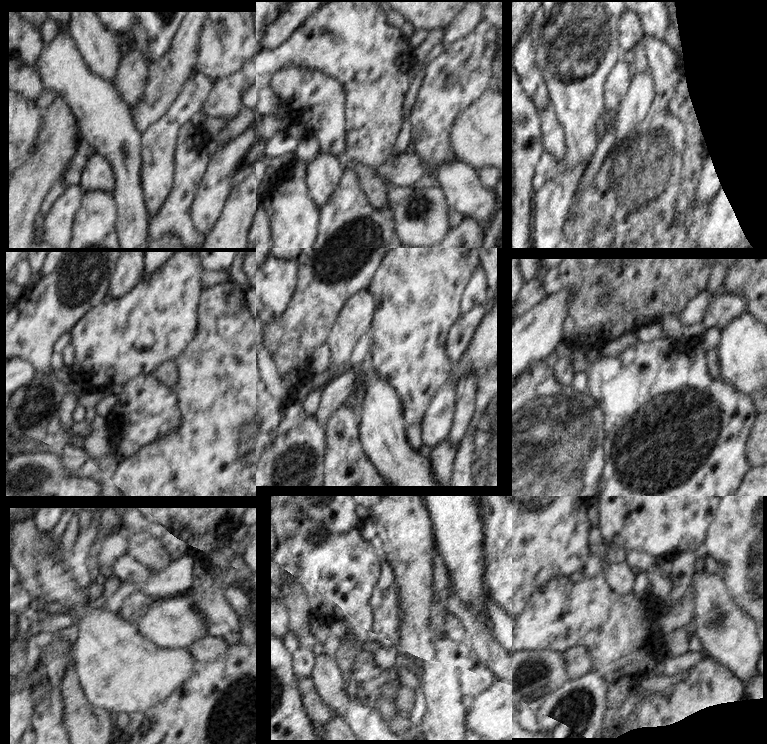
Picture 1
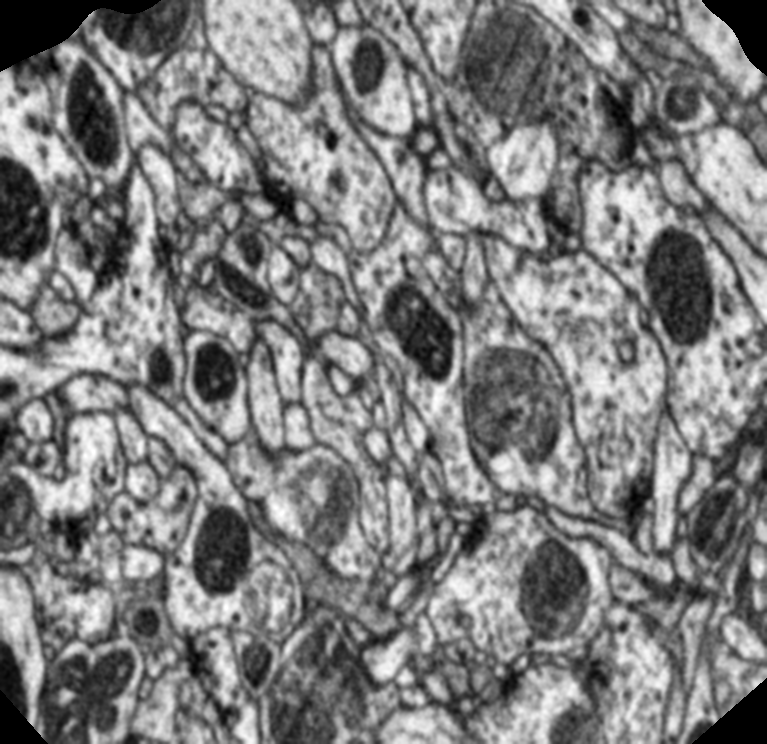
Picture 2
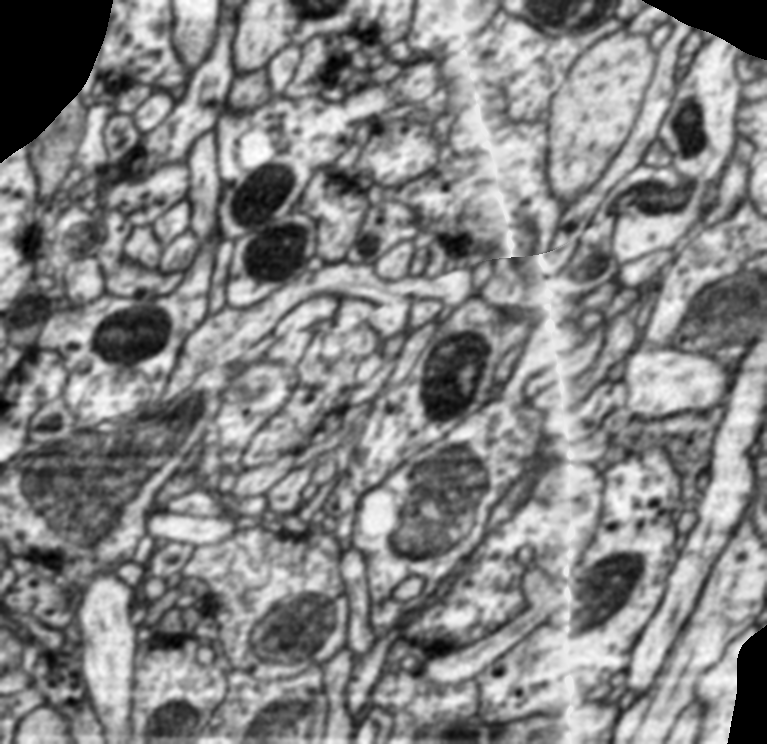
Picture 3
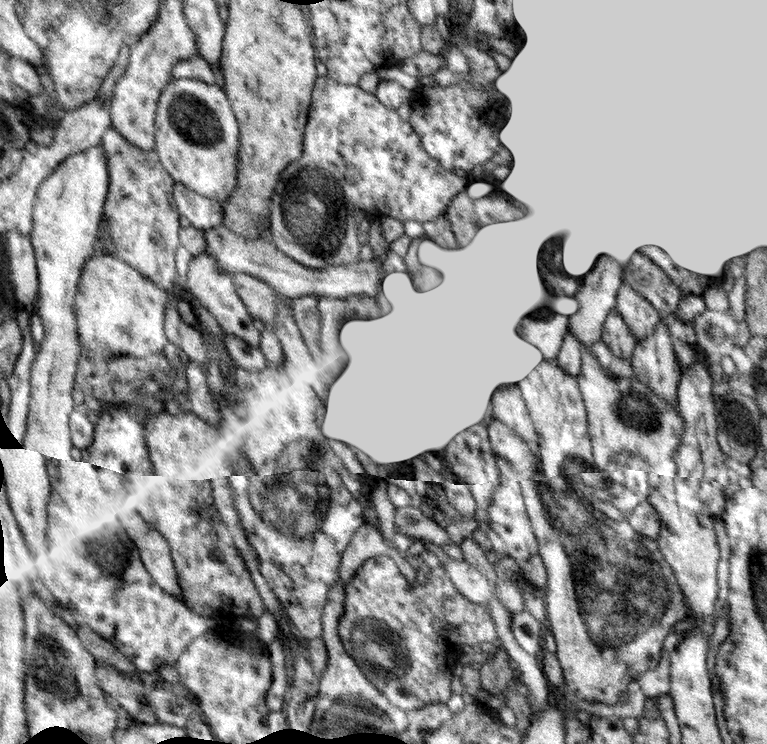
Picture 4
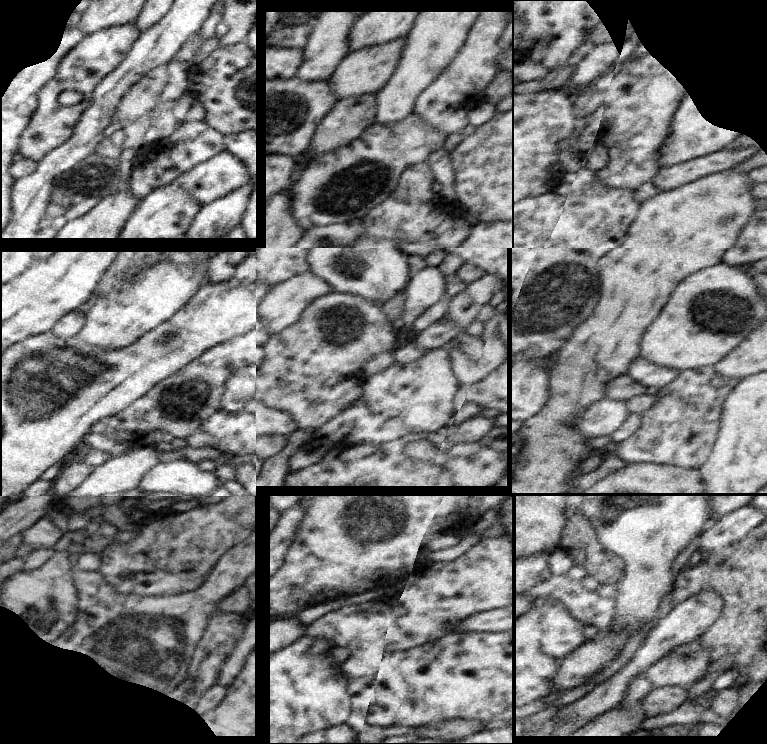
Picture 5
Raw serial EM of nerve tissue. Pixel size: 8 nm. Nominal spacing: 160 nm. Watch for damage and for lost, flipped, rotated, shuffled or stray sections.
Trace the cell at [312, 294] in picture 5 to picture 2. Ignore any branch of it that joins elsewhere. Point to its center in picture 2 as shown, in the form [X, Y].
[287, 354]

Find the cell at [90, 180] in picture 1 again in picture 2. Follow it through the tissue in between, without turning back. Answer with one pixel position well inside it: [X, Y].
[84, 392]

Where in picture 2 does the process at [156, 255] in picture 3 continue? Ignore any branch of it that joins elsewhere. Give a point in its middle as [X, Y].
[142, 481]

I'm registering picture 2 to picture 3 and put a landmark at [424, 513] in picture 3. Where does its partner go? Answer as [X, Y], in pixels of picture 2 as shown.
[517, 419]

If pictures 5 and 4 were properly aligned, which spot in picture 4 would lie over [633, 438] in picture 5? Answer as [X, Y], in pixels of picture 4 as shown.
[165, 270]

